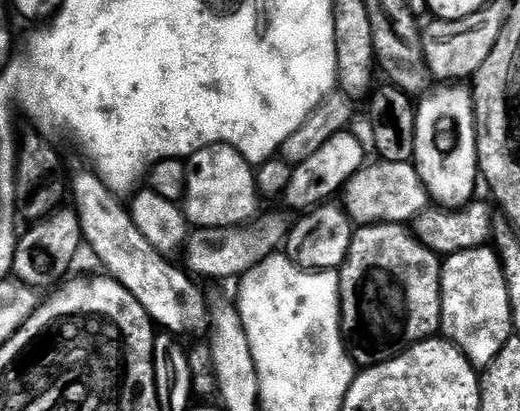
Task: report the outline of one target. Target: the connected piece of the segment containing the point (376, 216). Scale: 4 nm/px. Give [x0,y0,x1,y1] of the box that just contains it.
[343,162,430,225]

